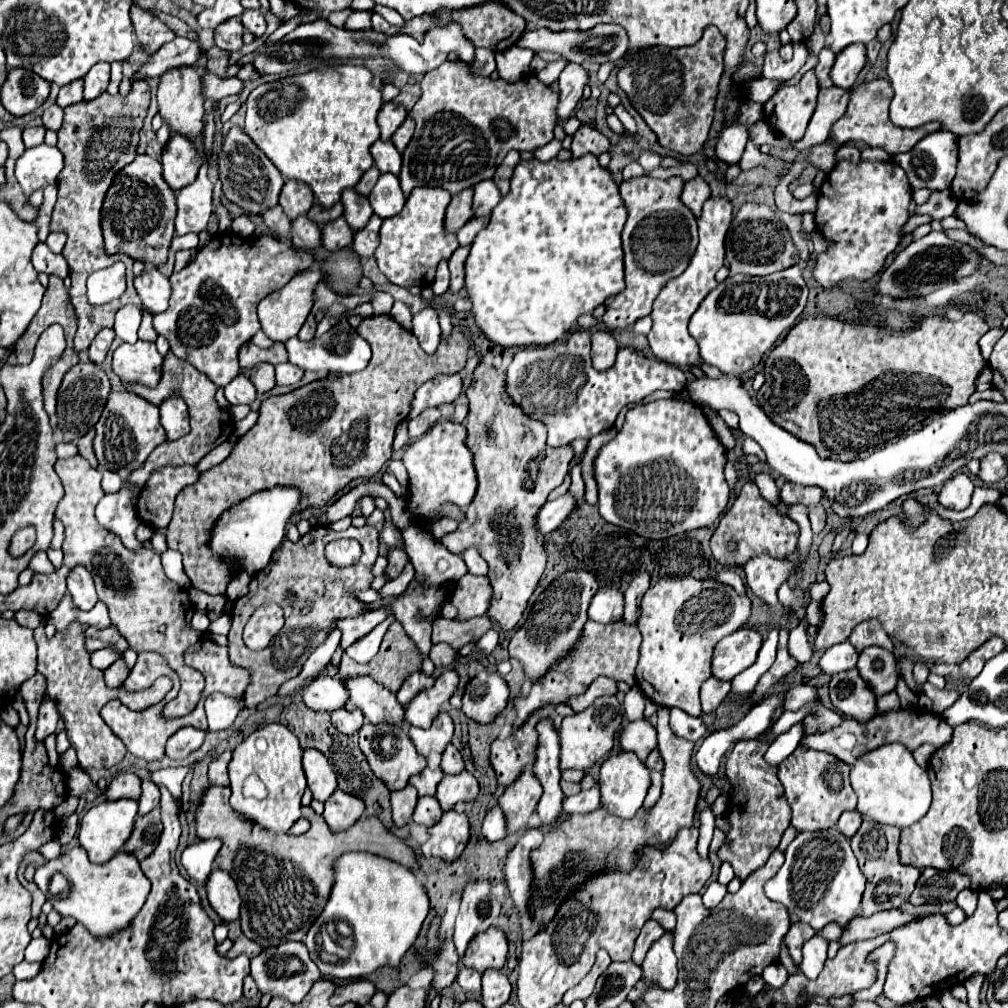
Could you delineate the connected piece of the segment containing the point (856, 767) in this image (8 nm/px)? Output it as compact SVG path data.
M885 744L875 748L851 766L851 786L857 794L857 810L863 818L879 824L907 828L919 822L931 806L931 786L927 772L915 762L913 754L903 744Z

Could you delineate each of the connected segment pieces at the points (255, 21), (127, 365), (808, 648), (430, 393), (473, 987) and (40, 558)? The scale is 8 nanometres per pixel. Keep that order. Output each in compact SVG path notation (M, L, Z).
M245 10L243 16L241 16L241 22L247 30L253 32L255 38L261 38L265 34L265 18L263 18L263 12L261 10Z
M137 340L135 344L121 344L113 352L113 372L123 382L137 382L143 386L157 386L161 378L163 356L157 352L155 342Z
M803 620L803 624L799 624L797 628L793 628L791 636L789 636L789 652L799 664L811 660L811 656L813 656L813 646L807 640L805 628L807 628L807 620Z
M459 374L435 376L417 388L415 398L411 402L411 412L407 418L411 420L427 408L441 408L443 404L451 404L459 398L461 392L463 392L463 384Z
M461 964L461 966L459 966L457 982L459 982L459 986L461 986L465 992L471 992L471 994L475 994L475 996L481 992L481 974L475 972L473 968L465 968L465 966Z
M45 551L37 552L31 559L28 567L35 573L51 573L54 570L54 566L49 561Z

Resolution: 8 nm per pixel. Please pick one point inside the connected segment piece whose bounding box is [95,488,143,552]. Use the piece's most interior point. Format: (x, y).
(116, 512)

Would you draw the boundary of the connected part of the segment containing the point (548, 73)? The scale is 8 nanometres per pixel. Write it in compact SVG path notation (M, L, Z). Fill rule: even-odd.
M563 58L557 60L557 62L549 62L549 64L537 74L537 78L539 78L543 84L549 86L549 84L553 84L553 82L559 78L559 72L563 72L563 68L565 68L567 64L569 64L569 62L563 60Z

